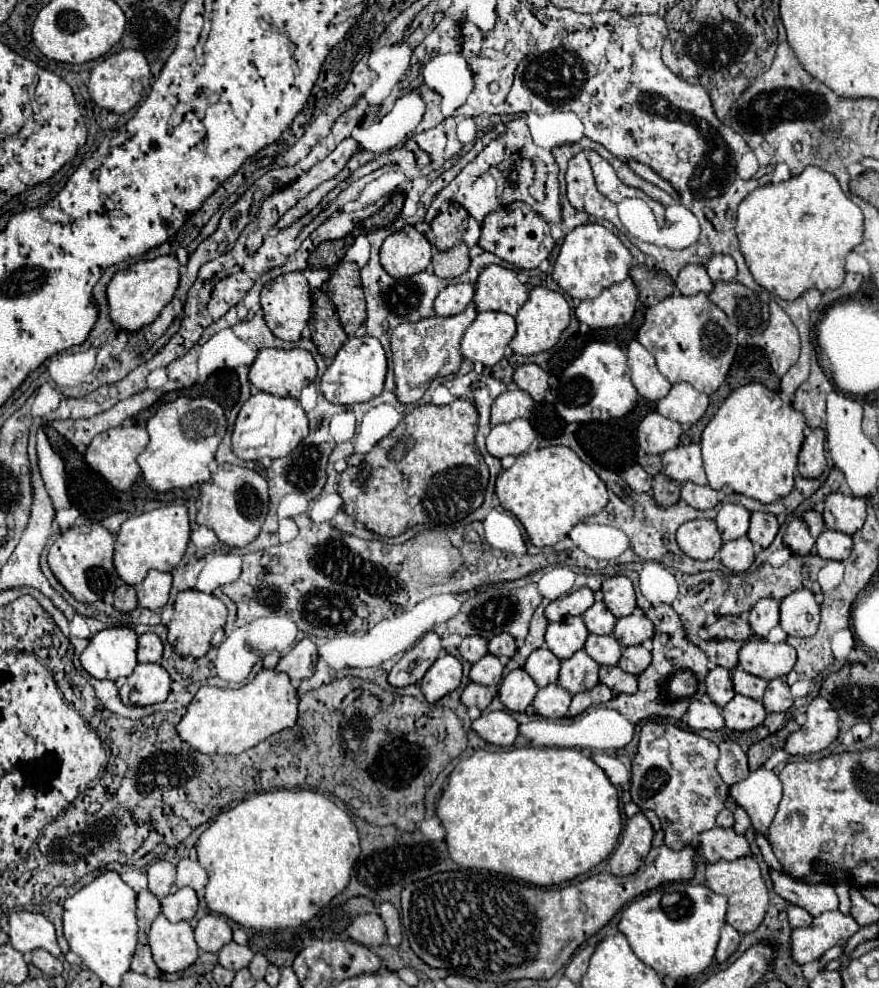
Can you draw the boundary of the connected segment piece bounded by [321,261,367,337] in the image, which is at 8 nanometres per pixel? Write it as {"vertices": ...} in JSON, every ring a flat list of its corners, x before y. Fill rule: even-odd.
{"vertices":[[341,261,337,265,337,269,331,273,331,279,321,289,335,303,337,315,339,315,339,321,341,321,345,333,349,337,353,337,355,331,359,329,359,325,367,317,357,263]]}

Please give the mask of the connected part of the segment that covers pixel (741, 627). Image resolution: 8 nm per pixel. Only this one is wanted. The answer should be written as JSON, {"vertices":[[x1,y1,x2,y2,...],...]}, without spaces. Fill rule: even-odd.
{"vertices":[[737,615,719,617,713,625,707,627,711,639,733,639,733,641,747,641,751,637,751,627]]}

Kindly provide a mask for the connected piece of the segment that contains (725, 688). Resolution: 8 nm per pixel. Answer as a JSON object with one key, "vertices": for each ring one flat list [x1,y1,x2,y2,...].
{"vertices":[[715,667,707,673,707,695,711,697,713,703,717,703,719,707,727,705,731,701,731,697,735,697,735,689,733,689,733,681,731,681,731,673,725,667]]}

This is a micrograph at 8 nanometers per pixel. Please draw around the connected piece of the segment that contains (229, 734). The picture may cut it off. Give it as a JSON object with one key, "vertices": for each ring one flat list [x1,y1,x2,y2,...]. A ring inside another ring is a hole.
{"vertices":[[261,669,251,683,239,689,201,687,187,705,183,719,177,723,177,733,195,751,205,755,243,753,245,749,259,745,265,737,293,727,297,721,297,703,297,691,285,673]]}

